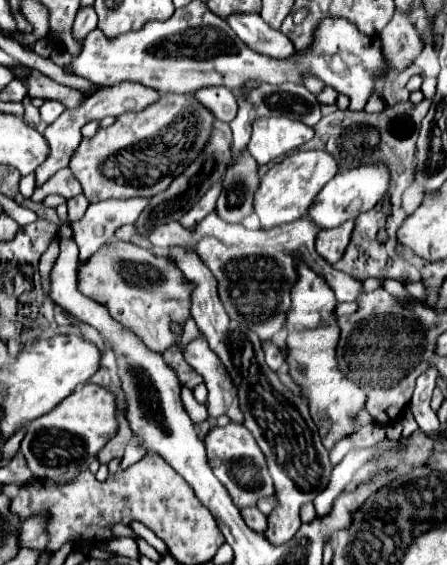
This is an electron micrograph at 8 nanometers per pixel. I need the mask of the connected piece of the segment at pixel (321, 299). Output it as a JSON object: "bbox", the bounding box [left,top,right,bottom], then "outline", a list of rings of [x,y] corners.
{"bbox":[288,265,364,449],"outline":[[[306,265],[298,267],[298,285],[292,289],[292,307],[288,311],[288,367],[292,379],[302,387],[304,399],[308,399],[310,415],[320,429],[322,445],[332,449],[334,443],[356,431],[352,417],[364,407],[364,391],[338,371],[336,345],[338,345],[338,325],[334,319],[336,299],[326,281],[310,271]]]}

